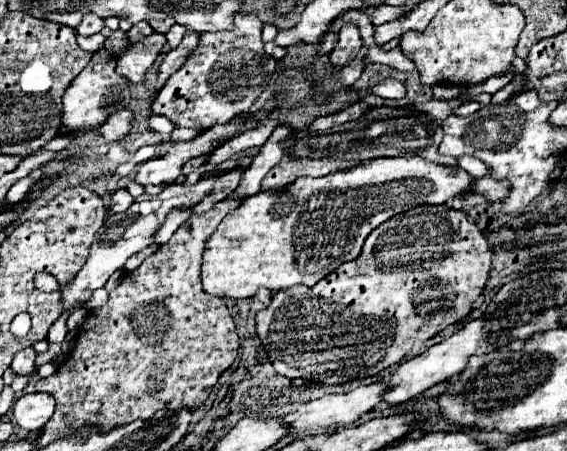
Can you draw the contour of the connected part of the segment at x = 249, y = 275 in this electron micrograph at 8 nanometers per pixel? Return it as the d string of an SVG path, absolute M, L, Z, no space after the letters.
M419 156L405 158L375 158L369 164L357 164L349 170L337 170L319 178L297 178L291 186L277 192L259 192L243 198L239 208L231 210L219 228L211 234L203 252L201 280L203 290L215 296L249 298L261 286L271 292L285 290L297 284L313 286L343 262L355 260L361 252L365 238L381 222L401 214L419 204L445 204L449 198L467 192L471 176L441 164L427 162Z

